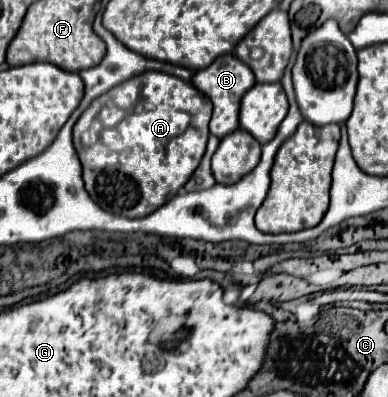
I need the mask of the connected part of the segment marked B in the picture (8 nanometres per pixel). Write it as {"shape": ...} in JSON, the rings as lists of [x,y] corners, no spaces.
{"shape":[[[223,54],[211,66],[197,70],[193,74],[191,82],[197,90],[201,90],[213,102],[213,118],[211,118],[211,124],[209,124],[211,134],[215,134],[217,138],[223,138],[229,132],[237,130],[237,126],[239,126],[239,102],[241,102],[243,94],[255,84],[253,70],[245,62],[241,62],[237,56]]]}

